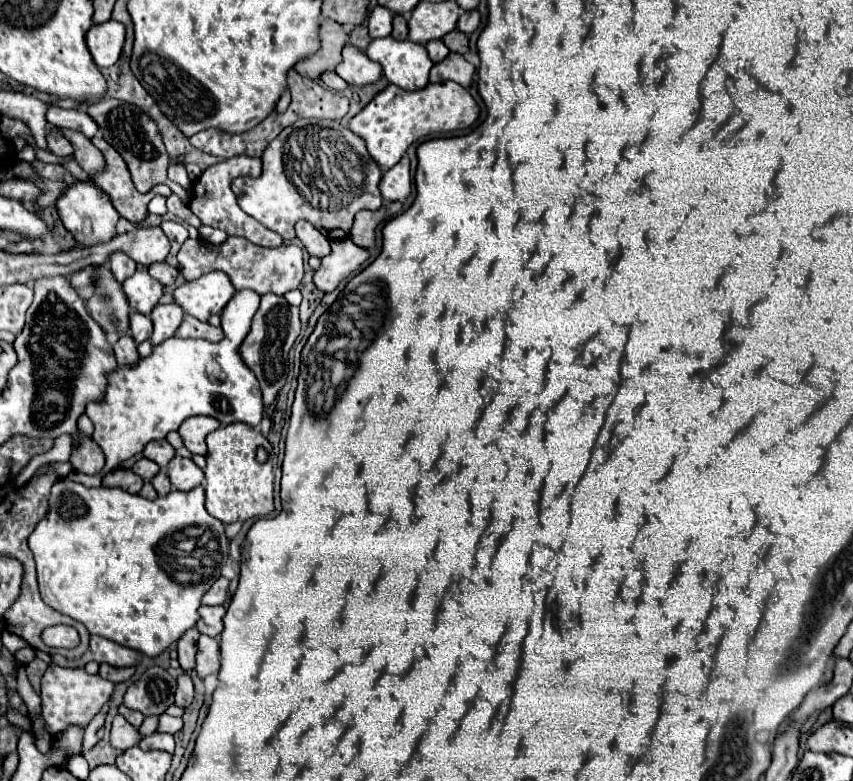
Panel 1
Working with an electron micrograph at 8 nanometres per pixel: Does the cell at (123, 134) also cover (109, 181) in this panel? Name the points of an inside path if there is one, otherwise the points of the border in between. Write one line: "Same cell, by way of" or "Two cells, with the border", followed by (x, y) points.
Two cells, with the border (100, 132), (103, 139), (108, 141), (125, 160), (137, 191), (148, 193), (153, 187), (165, 184), (171, 189), (172, 194)

